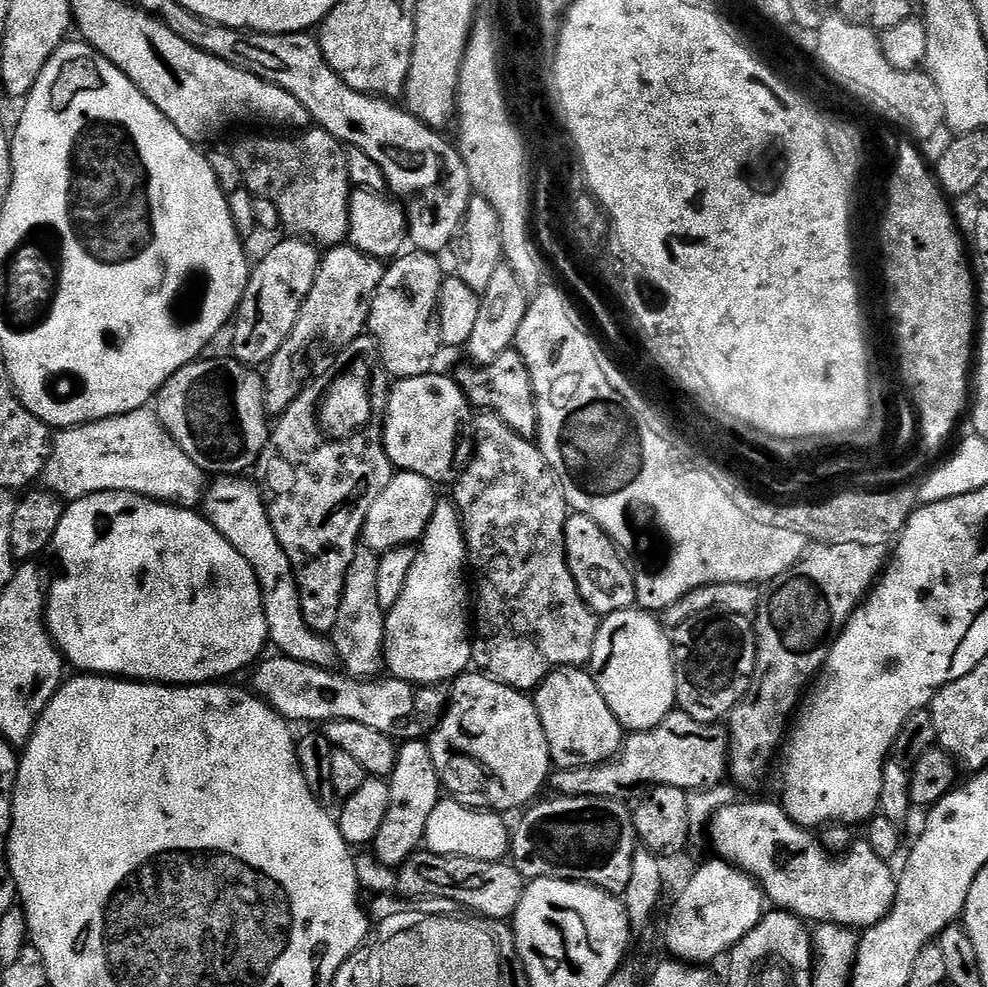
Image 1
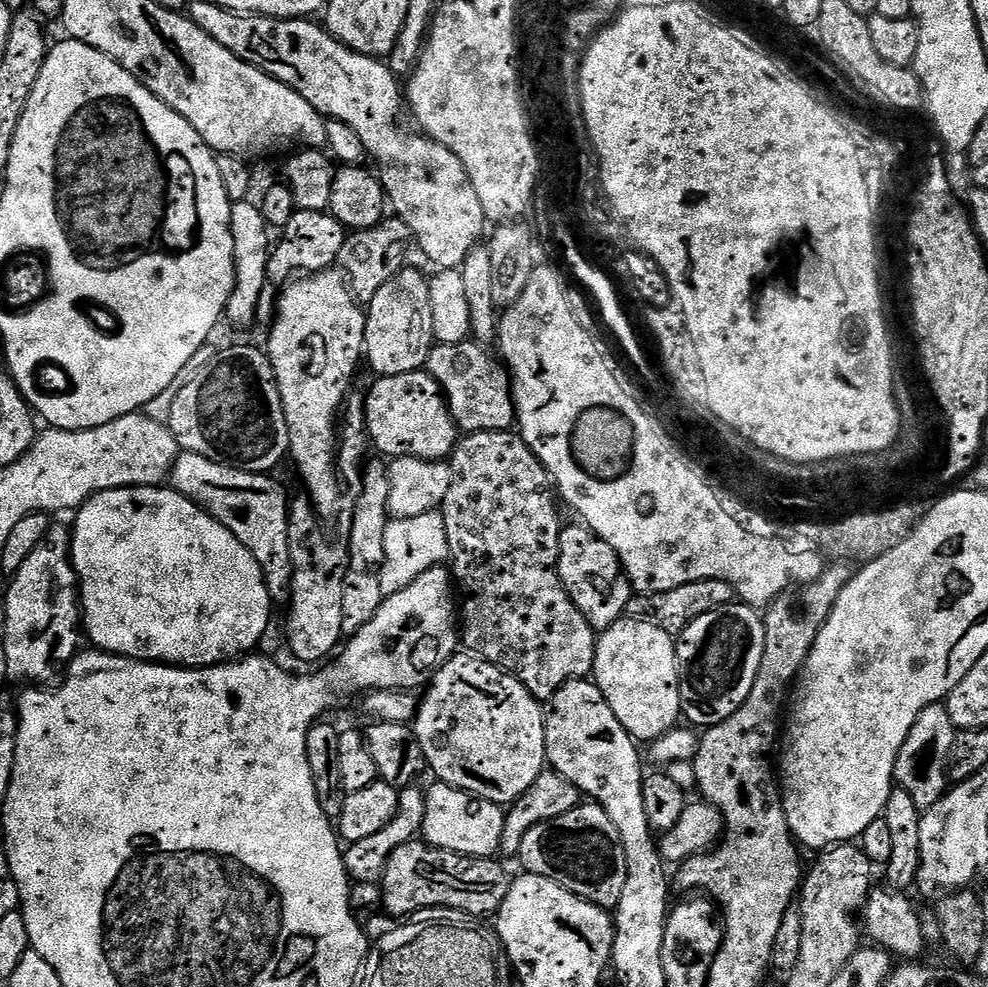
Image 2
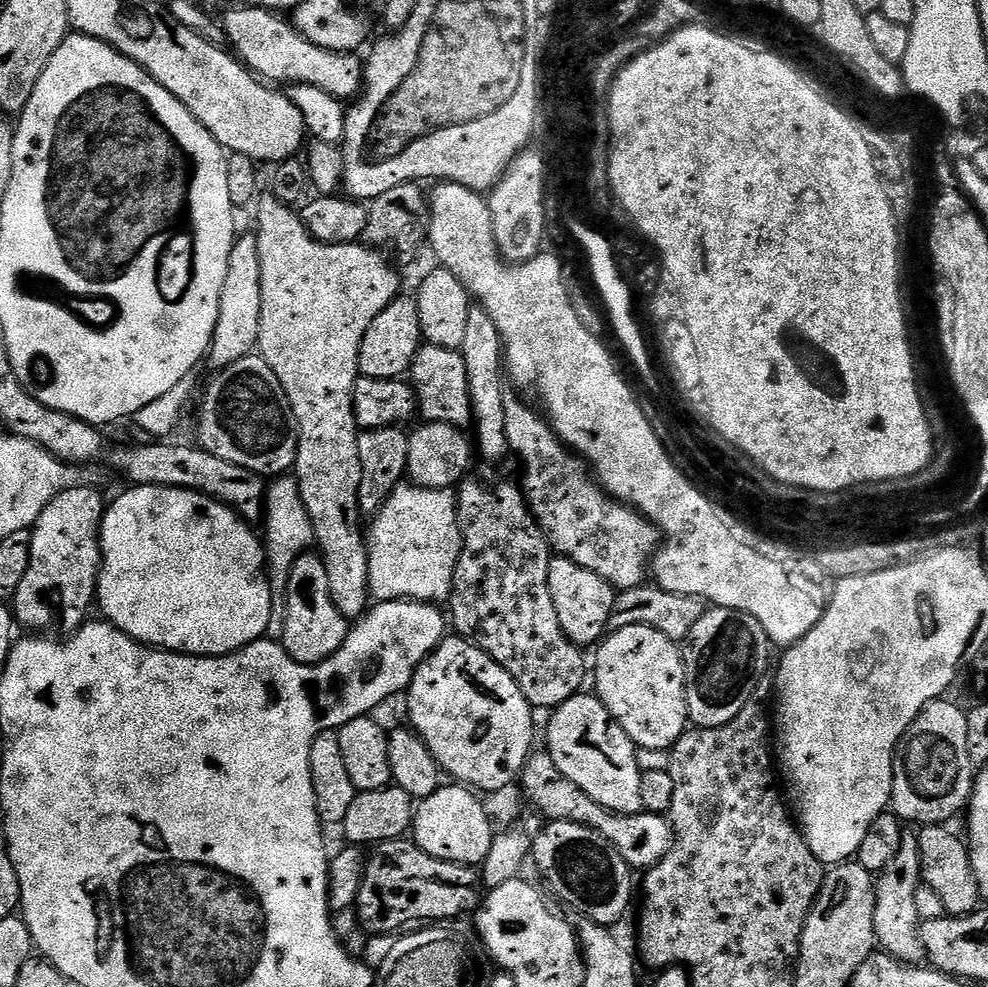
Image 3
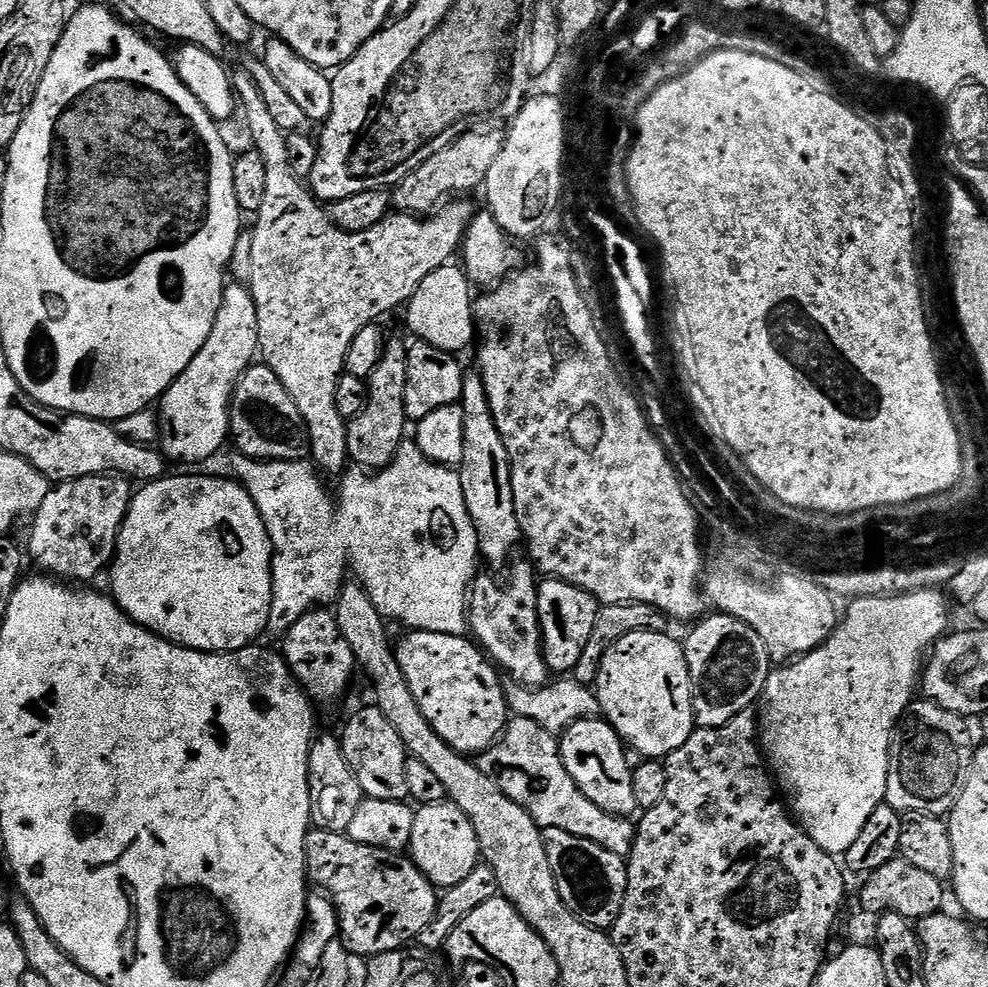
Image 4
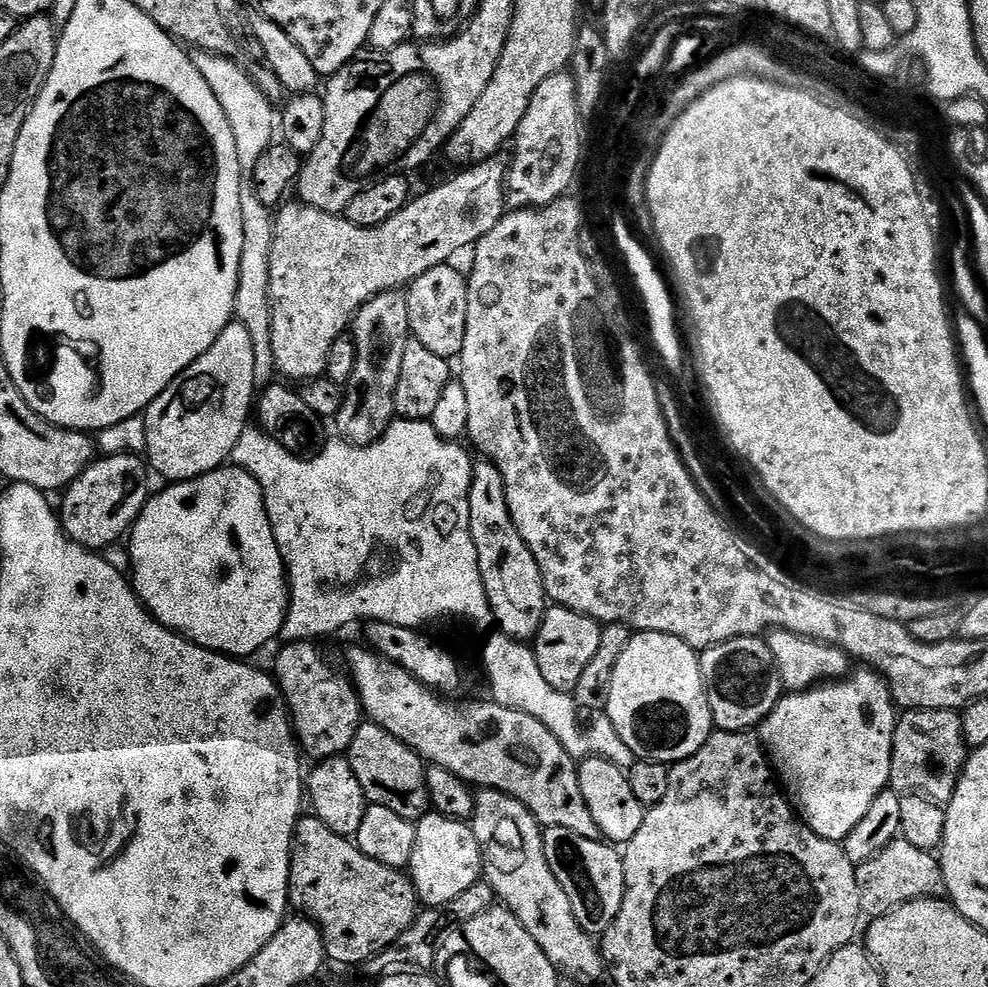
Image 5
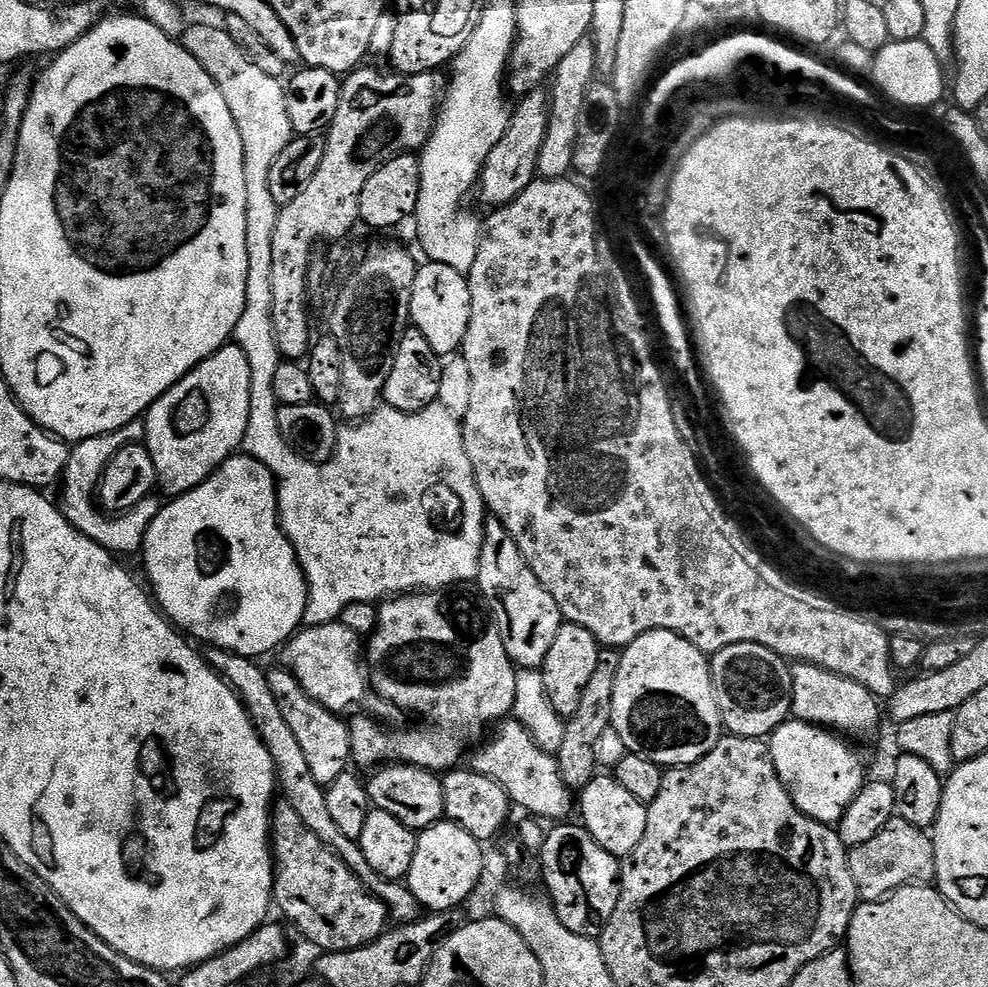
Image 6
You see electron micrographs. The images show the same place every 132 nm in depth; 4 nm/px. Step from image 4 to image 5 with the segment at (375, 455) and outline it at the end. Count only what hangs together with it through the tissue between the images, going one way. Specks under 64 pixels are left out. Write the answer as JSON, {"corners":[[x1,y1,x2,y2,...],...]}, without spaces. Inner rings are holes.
{"corners":[[393,290,370,298,370,302,357,310,350,335,356,347,356,361,352,379,346,385,344,405,334,418,335,435,356,448,368,448,378,442,397,419,394,390,398,386,398,374,402,374,402,354,410,339,407,295]]}

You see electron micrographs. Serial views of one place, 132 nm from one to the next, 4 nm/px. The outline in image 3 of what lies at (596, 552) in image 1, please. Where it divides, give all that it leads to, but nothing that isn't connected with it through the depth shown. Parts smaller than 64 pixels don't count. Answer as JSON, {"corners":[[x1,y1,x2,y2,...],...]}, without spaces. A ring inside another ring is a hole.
{"corners":[[556,556,550,562,548,585,550,598,554,600,554,611,568,641,581,650,587,649,587,644,599,645,609,631,608,619,617,589,606,582,606,578,598,578,594,570,586,570,586,566,578,566,564,556]]}

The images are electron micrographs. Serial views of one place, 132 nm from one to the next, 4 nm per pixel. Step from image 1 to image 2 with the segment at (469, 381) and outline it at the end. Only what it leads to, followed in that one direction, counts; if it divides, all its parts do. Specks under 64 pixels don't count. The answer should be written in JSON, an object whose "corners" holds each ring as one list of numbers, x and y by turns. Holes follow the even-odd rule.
{"corners":[[469,338,462,342,454,342,453,344,436,344,428,355,428,363,426,365,426,371,432,375,434,382,440,387,440,392,444,395,444,401,448,403,448,410,452,415,452,420,456,423,457,429,461,433,467,434,469,432,507,432,516,424,516,407,512,403,512,387,510,385,510,377,508,375,508,369,495,355,491,356,487,352,483,343,477,342,475,339]]}

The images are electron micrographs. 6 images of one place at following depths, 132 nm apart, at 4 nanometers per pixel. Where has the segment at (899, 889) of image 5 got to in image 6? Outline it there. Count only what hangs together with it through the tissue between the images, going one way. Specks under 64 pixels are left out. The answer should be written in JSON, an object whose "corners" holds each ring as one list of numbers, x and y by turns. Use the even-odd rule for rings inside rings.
{"corners":[[893,816,870,842,851,849,848,853,850,874,854,878,856,895,861,901,886,900,893,892,908,884,931,885,936,879,934,846,932,837,925,829,910,826,901,816]]}

